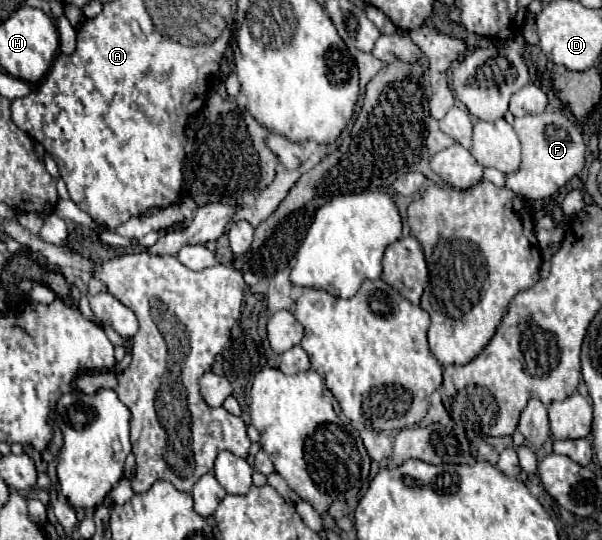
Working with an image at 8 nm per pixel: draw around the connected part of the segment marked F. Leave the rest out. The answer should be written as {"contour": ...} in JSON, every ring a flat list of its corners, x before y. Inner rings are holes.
{"contour":[[544,111,540,115,526,115,526,117,516,117,514,119,514,131,522,143,522,161,518,171,508,173,506,175,506,187,510,191,514,191,518,197,524,199,546,199,552,193,558,191,558,187,562,187,566,181,570,181,574,175,578,175,584,167,584,141,582,141,582,133,578,129,578,125,560,111]]}

